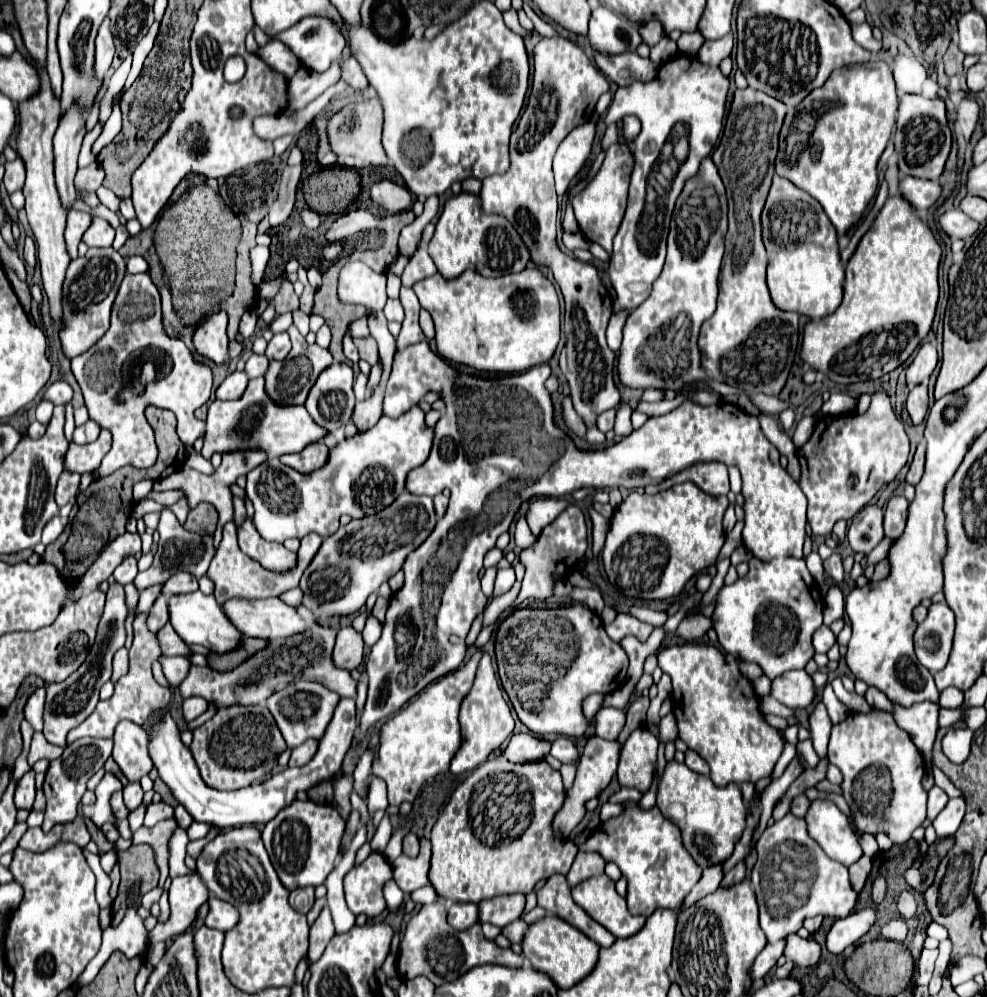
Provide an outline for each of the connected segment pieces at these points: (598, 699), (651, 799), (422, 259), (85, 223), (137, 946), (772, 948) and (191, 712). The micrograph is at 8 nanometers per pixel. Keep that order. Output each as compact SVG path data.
M591 694L589 698L585 698L585 702L583 702L583 712L585 712L585 716L587 716L589 720L597 714L601 702L603 702L603 694Z
M656 770L651 788L643 795L643 797L639 801L639 806L642 809L647 810L656 805L656 794L655 793L657 791L657 785L658 785L658 773Z
M417 248L415 254L409 258L409 264L401 276L401 282L403 282L403 286L413 288L413 284L417 284L419 280L425 280L433 274L437 274L437 268L435 268L431 256L427 254L425 248Z
M73 210L71 214L67 214L67 230L65 230L65 240L67 240L67 250L69 256L75 260L77 258L77 246L81 242L83 232L89 228L91 224L91 216L87 212L81 210Z
M133 898L129 900L129 910L123 922L117 928L109 928L103 932L103 940L113 940L113 944L117 944L117 950L121 950L127 958L145 954L149 944L149 936L143 926L143 920L137 916L131 904L133 904Z
M781 938L781 942L771 942L767 944L761 954L757 956L753 968L751 968L751 974L753 974L753 980L759 980L759 978L765 978L769 974L771 968L775 968L777 960L783 956L783 950L785 950L785 938Z
M193 696L193 698L187 698L183 702L183 714L185 714L187 722L195 720L197 716L201 716L205 710L207 710L207 700L201 698L201 696Z

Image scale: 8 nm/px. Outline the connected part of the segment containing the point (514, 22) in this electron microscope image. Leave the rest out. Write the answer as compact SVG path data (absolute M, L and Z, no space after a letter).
M507 10L507 12L503 12L503 18L505 18L505 24L509 26L509 30L513 30L515 34L519 34L521 38L527 38L527 36L529 36L529 32L519 24L517 10Z

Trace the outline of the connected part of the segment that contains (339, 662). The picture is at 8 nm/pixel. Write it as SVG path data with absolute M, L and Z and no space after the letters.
M351 626L341 628L333 648L333 666L353 670L363 662L363 638Z

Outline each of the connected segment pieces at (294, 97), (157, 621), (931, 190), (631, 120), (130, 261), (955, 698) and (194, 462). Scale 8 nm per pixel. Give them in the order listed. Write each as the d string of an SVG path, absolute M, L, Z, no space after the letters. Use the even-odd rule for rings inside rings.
M337 62L325 72L315 72L301 66L297 74L289 80L289 104L286 110L304 108L339 80L341 80L341 66Z
M161 594L155 600L153 608L149 610L147 622L149 622L149 630L153 630L153 632L159 632L169 622L169 604L167 604L167 596L165 594Z
M903 176L899 182L899 190L917 210L929 210L941 198L943 186L937 180L929 182L913 176Z
M625 116L621 120L621 134L623 134L623 140L631 146L631 142L637 138L641 130L641 124L639 124L639 118L637 116Z
M135 255L127 259L126 269L127 272L130 274L137 274L137 273L147 272L149 266L146 260L142 256Z
M949 687L941 692L941 698L939 698L939 704L943 706L943 708L957 708L957 706L961 706L964 702L964 693L955 688Z
M191 448L188 452L189 456L187 453L186 465L199 472L213 472L213 470L215 470L211 462L206 460L200 453L196 452L194 448Z

